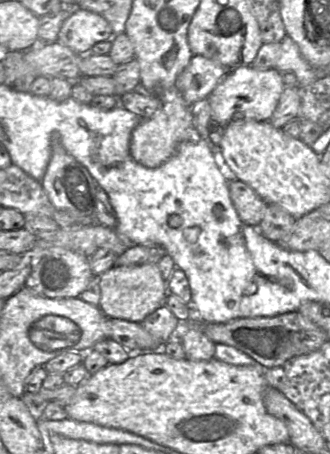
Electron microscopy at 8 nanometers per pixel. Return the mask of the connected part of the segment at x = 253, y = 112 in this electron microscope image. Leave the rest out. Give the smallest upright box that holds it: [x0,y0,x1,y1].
[207,66,285,127]

